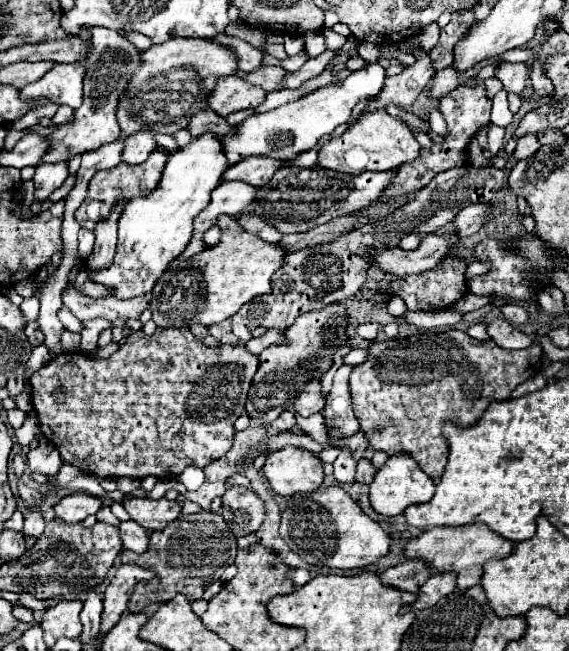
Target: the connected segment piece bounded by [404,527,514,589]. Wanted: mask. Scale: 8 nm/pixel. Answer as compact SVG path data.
M436 527L434 531L424 531L420 537L410 539L406 543L404 555L408 559L422 559L438 573L456 573L458 589L470 589L480 583L482 565L490 559L504 559L512 551L512 547L514 543L502 539L500 535L494 535L494 531L486 531L486 527Z

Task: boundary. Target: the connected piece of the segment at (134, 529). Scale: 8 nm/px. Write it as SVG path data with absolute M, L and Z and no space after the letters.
M120 523L120 539L124 549L134 553L144 553L148 549L148 531L138 523Z

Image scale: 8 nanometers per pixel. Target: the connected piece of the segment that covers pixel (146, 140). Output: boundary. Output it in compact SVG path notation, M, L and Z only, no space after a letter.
M138 131L124 141L122 149L122 163L126 165L140 165L146 157L156 149L154 133L152 131Z

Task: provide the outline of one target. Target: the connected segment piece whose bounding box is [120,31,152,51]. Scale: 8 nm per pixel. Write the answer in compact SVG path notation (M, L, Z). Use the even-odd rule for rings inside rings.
M120 31L120 35L122 35L122 37L126 37L128 41L132 41L132 45L136 45L136 49L140 49L140 51L144 51L144 49L148 49L148 47L152 45L152 43L150 43L150 39L146 39L144 35L134 33L134 31L130 31L130 33Z

